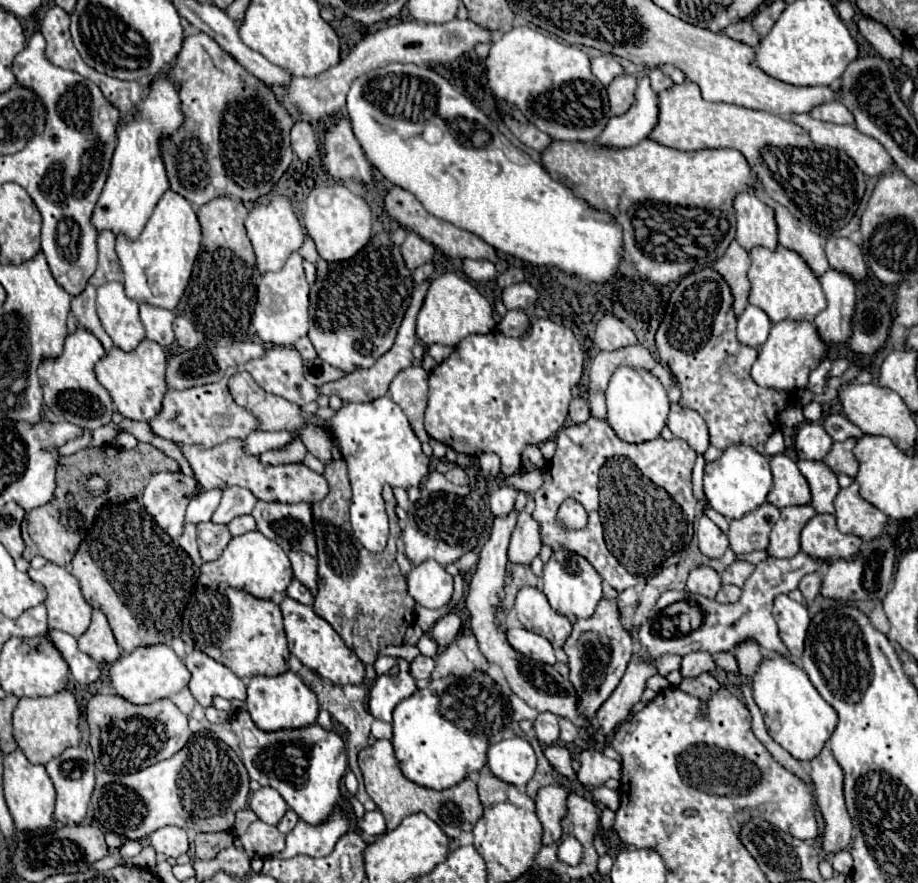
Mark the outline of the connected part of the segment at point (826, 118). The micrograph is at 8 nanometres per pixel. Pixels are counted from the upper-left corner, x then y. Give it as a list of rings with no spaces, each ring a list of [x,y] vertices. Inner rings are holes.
[[[822,104],[822,108],[814,108],[814,112],[810,112],[812,118],[822,120],[822,122],[832,122],[832,124],[854,124],[854,116],[852,112],[840,104]]]

